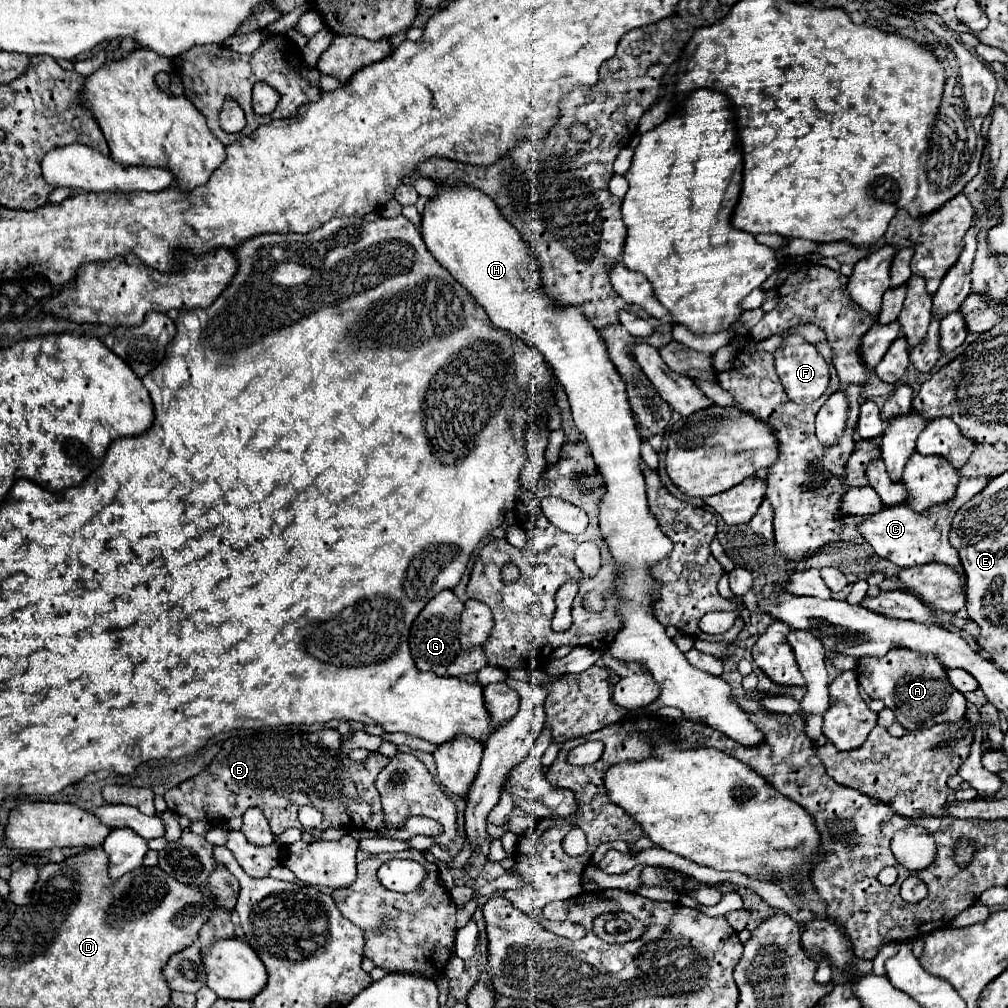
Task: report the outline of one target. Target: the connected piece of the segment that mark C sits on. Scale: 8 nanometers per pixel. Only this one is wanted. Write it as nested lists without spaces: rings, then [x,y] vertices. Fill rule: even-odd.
[[[971,477],[967,481],[961,481],[957,485],[955,497],[951,501],[945,501],[943,505],[933,505],[927,511],[913,511],[909,505],[895,505],[895,507],[883,507],[877,515],[869,517],[867,521],[863,521],[859,525],[859,533],[865,537],[865,541],[875,549],[875,553],[879,557],[885,557],[889,561],[893,561],[895,565],[899,565],[901,569],[905,567],[915,567],[915,565],[925,565],[925,563],[945,563],[949,567],[955,569],[955,573],[959,573],[959,577],[963,579],[963,567],[959,561],[957,551],[949,545],[949,529],[951,529],[951,519],[955,515],[955,511],[965,505],[975,493],[983,491],[987,481],[991,481],[991,477]]]

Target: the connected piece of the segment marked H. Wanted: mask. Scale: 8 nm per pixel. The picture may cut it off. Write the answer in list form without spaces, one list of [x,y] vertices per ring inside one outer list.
[[[435,183],[435,187],[437,193],[427,201],[421,219],[421,235],[427,249],[477,299],[495,327],[515,333],[527,345],[535,347],[553,367],[571,403],[579,437],[587,443],[605,481],[597,519],[601,537],[615,561],[613,587],[619,599],[617,613],[621,617],[621,629],[609,645],[611,657],[625,663],[639,663],[653,675],[661,687],[661,695],[649,705],[649,711],[657,713],[663,707],[679,707],[687,719],[703,721],[741,745],[757,745],[763,737],[747,713],[729,701],[729,683],[689,665],[653,613],[659,585],[651,569],[671,553],[673,541],[663,535],[657,517],[651,515],[647,505],[645,477],[641,473],[641,437],[635,429],[625,383],[615,365],[611,365],[603,339],[583,313],[569,307],[559,309],[559,305],[539,289],[535,253],[531,253],[519,233],[515,233],[513,225],[503,219],[491,197],[477,189],[467,189],[467,185]]]

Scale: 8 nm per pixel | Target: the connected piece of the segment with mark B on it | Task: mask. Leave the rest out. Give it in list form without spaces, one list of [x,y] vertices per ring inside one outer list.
[[[267,729],[259,731],[255,735],[245,737],[231,737],[221,747],[221,757],[213,759],[207,769],[203,769],[199,775],[179,783],[177,787],[169,789],[163,797],[167,801],[169,811],[177,815],[185,815],[191,821],[207,821],[207,823],[219,823],[229,821],[231,817],[241,817],[249,807],[259,807],[269,825],[273,835],[281,835],[289,827],[299,827],[297,811],[301,805],[313,805],[323,813],[323,825],[325,827],[367,827],[367,829],[379,829],[383,831],[387,821],[383,821],[383,809],[381,809],[381,797],[375,789],[375,779],[379,771],[387,765],[387,757],[381,753],[371,753],[369,759],[361,763],[353,763],[347,755],[339,751],[341,735],[335,729],[321,729],[321,731],[299,731],[287,733],[281,729]]]

